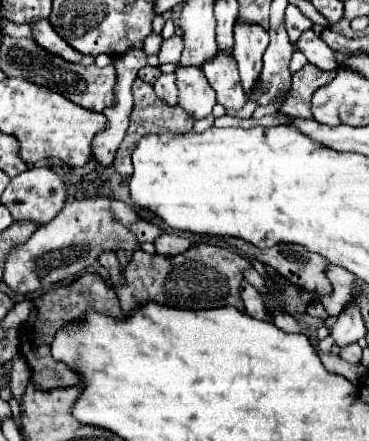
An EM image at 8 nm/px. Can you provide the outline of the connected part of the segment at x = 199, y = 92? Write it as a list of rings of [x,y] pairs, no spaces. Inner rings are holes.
[[[177,64],[175,76],[177,76],[177,88],[179,88],[179,104],[197,120],[211,114],[215,106],[215,92],[205,80],[203,70],[181,68],[181,64]]]

